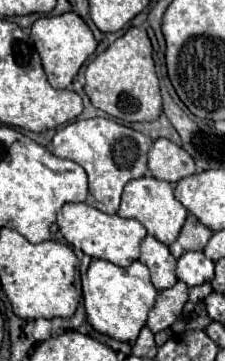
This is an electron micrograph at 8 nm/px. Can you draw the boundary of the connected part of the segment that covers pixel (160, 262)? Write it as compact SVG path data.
M147 236L141 242L141 256L139 260L149 268L151 282L157 290L165 290L177 282L175 264L177 260L171 256L169 248L153 236Z

